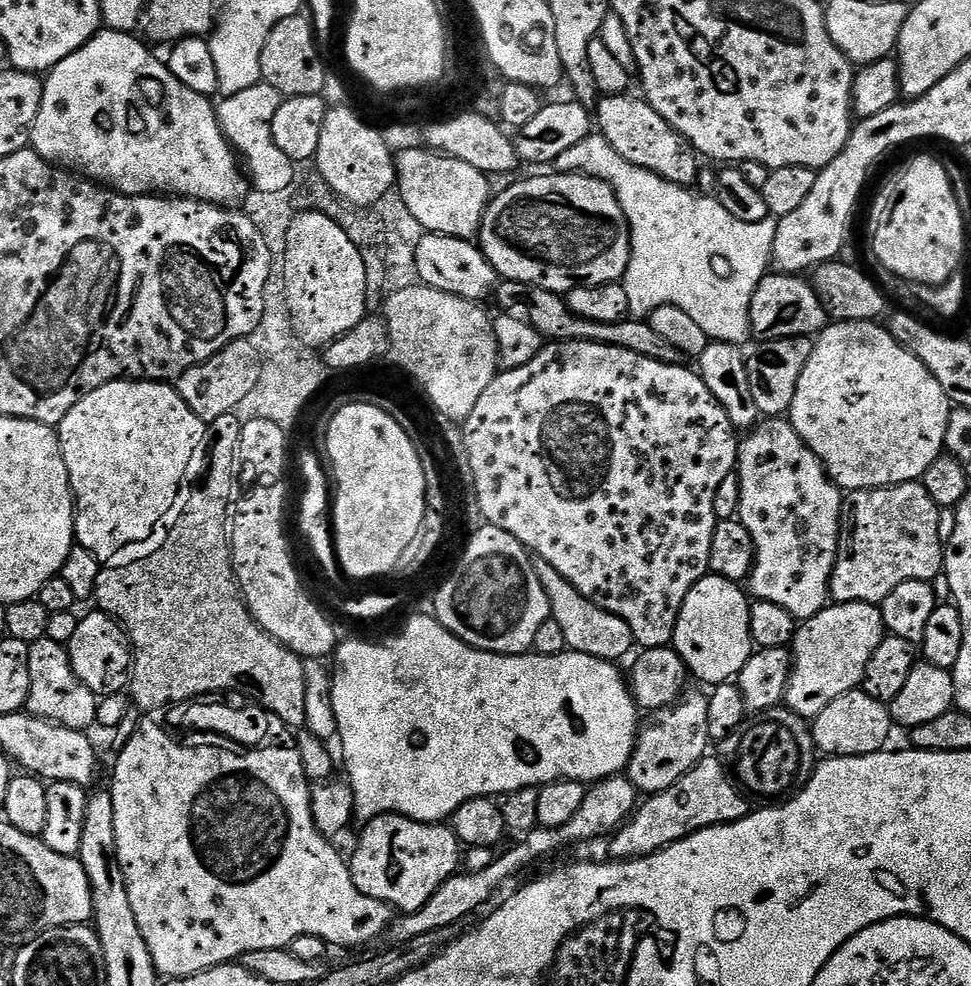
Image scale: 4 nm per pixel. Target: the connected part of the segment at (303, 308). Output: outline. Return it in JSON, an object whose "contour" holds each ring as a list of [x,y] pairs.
{"contour":[[[297,211],[282,251],[287,309],[297,338],[304,336],[301,342],[325,340],[329,345],[364,320],[368,312],[366,265],[358,247],[338,222],[326,213]]]}

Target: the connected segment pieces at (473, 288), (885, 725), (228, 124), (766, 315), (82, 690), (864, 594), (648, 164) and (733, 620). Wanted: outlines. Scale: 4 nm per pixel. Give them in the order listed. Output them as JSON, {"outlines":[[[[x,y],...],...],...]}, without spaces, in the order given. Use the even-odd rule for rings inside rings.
{"outlines":[[[[426,234],[418,242],[416,247],[416,276],[419,283],[425,288],[442,290],[446,294],[454,294],[463,300],[473,302],[484,302],[487,296],[489,299],[498,283],[494,266],[490,266],[490,262],[484,257],[484,253],[471,239],[463,240],[457,236],[437,236],[435,234]]],[[[863,690],[847,692],[830,702],[810,724],[812,740],[825,757],[865,756],[885,751],[889,747],[894,721],[889,705],[870,698]]],[[[264,81],[239,94],[225,97],[217,107],[220,128],[229,144],[247,162],[246,170],[255,191],[287,193],[296,176],[296,164],[274,145],[273,120],[284,97]]],[[[765,274],[750,298],[749,320],[753,337],[761,341],[791,336],[812,338],[823,332],[830,323],[828,310],[811,283],[796,274]]],[[[47,638],[28,645],[30,654],[30,694],[26,711],[40,720],[61,724],[70,730],[83,732],[96,724],[98,697],[74,674],[67,647]],[[91,726],[91,727],[90,727]]],[[[920,482],[892,484],[889,488],[863,488],[857,492],[848,492],[844,496],[844,514],[840,522],[840,549],[828,587],[831,599],[838,604],[862,602],[863,604],[879,606],[884,603],[886,597],[894,594],[894,590],[898,590],[898,586],[902,586],[902,582],[910,582],[911,580],[935,581],[935,576],[939,577],[944,571],[944,550],[946,547],[942,536],[940,540],[940,516],[942,516],[942,510],[936,505],[934,498],[930,498],[930,494],[926,494],[924,485]]],[[[625,94],[622,96],[605,96],[599,97],[598,103],[594,109],[594,120],[598,125],[599,135],[606,138],[606,142],[610,142],[610,146],[614,146],[614,150],[618,150],[618,154],[622,154],[622,158],[626,158],[626,162],[634,162],[634,166],[642,166],[642,170],[650,170],[654,174],[658,174],[662,178],[666,178],[666,182],[674,182],[675,184],[683,184],[692,186],[697,183],[698,171],[701,169],[698,159],[698,153],[688,141],[674,131],[668,125],[666,118],[662,118],[662,114],[658,114],[658,110],[654,110],[648,105],[648,101],[639,95]]],[[[711,574],[701,578],[686,594],[678,614],[671,647],[688,663],[688,671],[707,686],[727,684],[739,677],[754,651],[750,634],[750,596],[737,581]]]]}

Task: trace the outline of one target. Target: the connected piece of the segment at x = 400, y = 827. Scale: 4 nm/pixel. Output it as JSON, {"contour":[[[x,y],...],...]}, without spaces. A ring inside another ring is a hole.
{"contour":[[[389,814],[367,821],[350,855],[354,886],[370,898],[386,902],[401,913],[417,912],[462,868],[462,845],[447,823],[423,824]]]}

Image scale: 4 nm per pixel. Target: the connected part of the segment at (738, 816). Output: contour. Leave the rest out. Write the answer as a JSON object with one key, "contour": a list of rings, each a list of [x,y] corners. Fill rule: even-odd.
{"contour":[[[715,754],[704,756],[696,763],[694,770],[686,774],[686,778],[678,778],[678,782],[674,782],[670,790],[662,790],[662,794],[647,797],[627,821],[612,833],[607,841],[607,859],[637,860],[715,824],[741,820],[750,811],[747,799],[749,797],[741,791],[737,781],[728,777],[723,762]]]}

